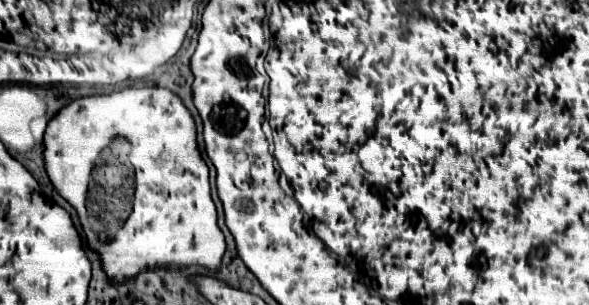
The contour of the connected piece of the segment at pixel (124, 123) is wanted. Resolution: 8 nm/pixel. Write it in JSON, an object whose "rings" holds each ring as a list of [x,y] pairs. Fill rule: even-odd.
{"rings":[[[143,86],[143,88],[123,88],[119,92],[111,92],[111,94],[93,94],[93,96],[83,96],[83,98],[77,98],[73,102],[69,102],[67,106],[63,106],[47,124],[47,130],[45,130],[45,136],[43,136],[43,162],[45,162],[45,172],[53,184],[53,188],[59,192],[59,196],[63,196],[79,214],[79,222],[81,222],[81,228],[87,236],[87,246],[91,250],[95,250],[101,258],[101,264],[103,264],[103,272],[107,276],[107,280],[111,280],[113,286],[121,286],[125,282],[131,282],[135,280],[135,276],[143,274],[143,272],[149,272],[149,270],[169,270],[169,268],[177,268],[177,270],[183,270],[183,268],[191,268],[191,266],[203,266],[207,268],[209,272],[217,272],[219,266],[221,266],[221,260],[223,260],[223,252],[225,252],[225,236],[223,232],[219,230],[217,226],[217,210],[215,210],[215,204],[211,200],[211,192],[209,192],[209,168],[205,164],[205,160],[201,158],[201,152],[199,152],[199,146],[197,146],[197,126],[195,126],[195,120],[191,116],[191,112],[185,108],[185,104],[181,102],[181,98],[171,92],[169,88],[161,88],[161,86]],[[113,140],[125,140],[131,144],[131,150],[129,150],[129,162],[135,170],[135,194],[133,194],[133,212],[129,214],[129,218],[123,222],[123,226],[117,230],[113,242],[107,240],[107,230],[101,232],[101,236],[97,236],[87,220],[87,210],[85,210],[85,202],[87,202],[87,186],[91,182],[91,170],[93,170],[93,164],[95,160],[99,158],[99,154],[113,142]]]}

